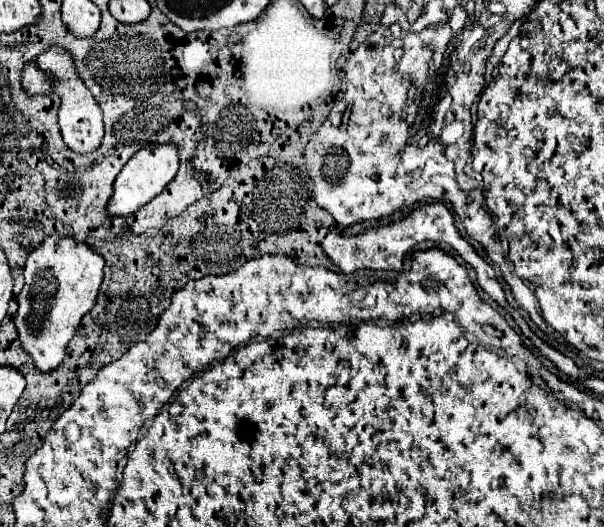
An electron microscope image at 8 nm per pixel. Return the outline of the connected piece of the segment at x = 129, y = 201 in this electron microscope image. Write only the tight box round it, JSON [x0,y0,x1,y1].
[108,145,178,217]

